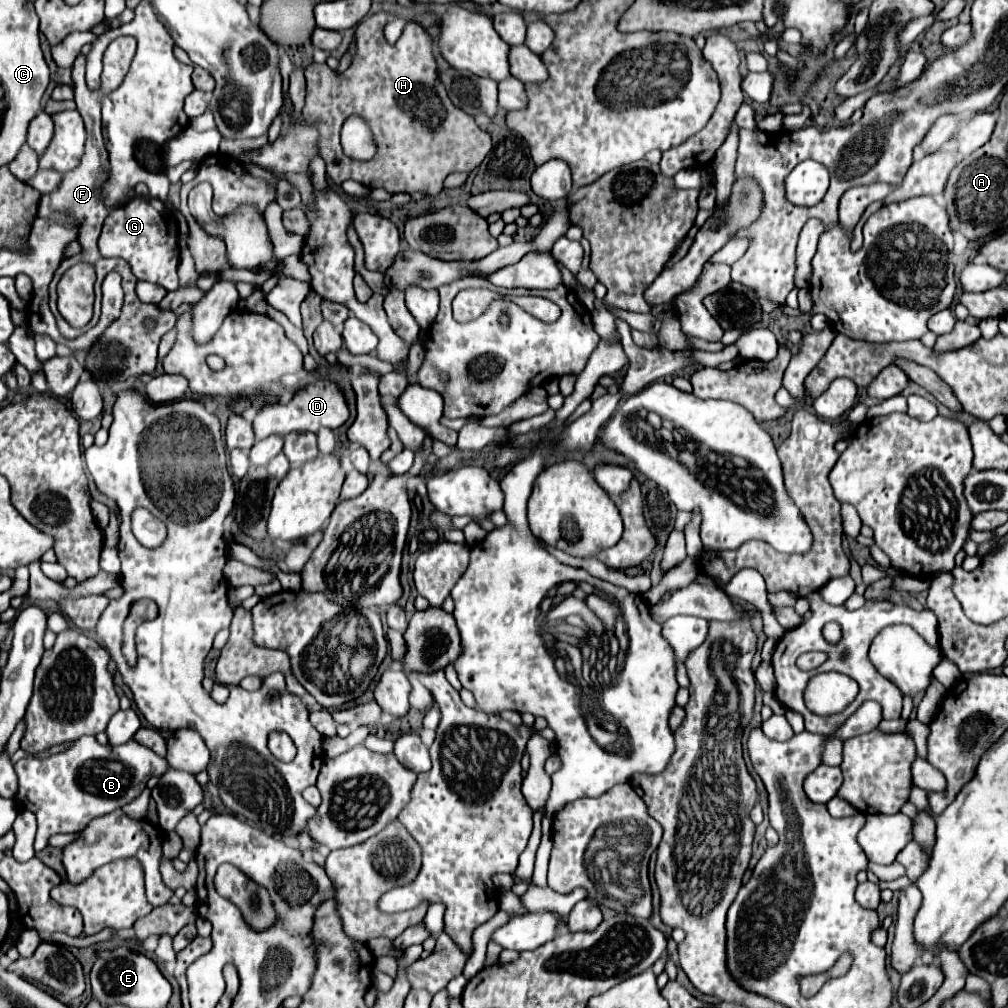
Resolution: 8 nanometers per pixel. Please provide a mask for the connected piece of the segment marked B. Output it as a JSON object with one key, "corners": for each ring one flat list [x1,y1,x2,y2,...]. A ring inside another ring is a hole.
{"corners":[[83,735,81,739,77,739,75,743,73,743,73,747,71,749,67,749,65,753,59,753,59,755,53,755,53,757,49,757,49,759,33,759,33,757,25,757,25,759,19,759,17,763,15,763,15,773,17,773,17,777,19,777,19,799,15,797,15,801,19,801,19,805,23,807,23,809,27,809,27,811,31,811,35,817,37,817,37,835,35,835,35,851,41,851,41,849,45,849,47,847,47,839,53,835,53,833,75,833,75,831,81,831,93,817,99,817,99,815,105,815,105,813,109,813,109,811,115,811,115,809,119,809,119,807,123,807,123,805,127,805,127,803,131,803,133,799,137,799,141,793,143,793,143,789,145,789,145,783,147,783,147,777,151,777,151,775,163,775,167,771,167,761,163,759,163,757,159,757,159,755,155,755,153,751,149,751,147,747,143,747,143,745,139,745,137,741,127,741,125,745,101,745,93,735]]}

